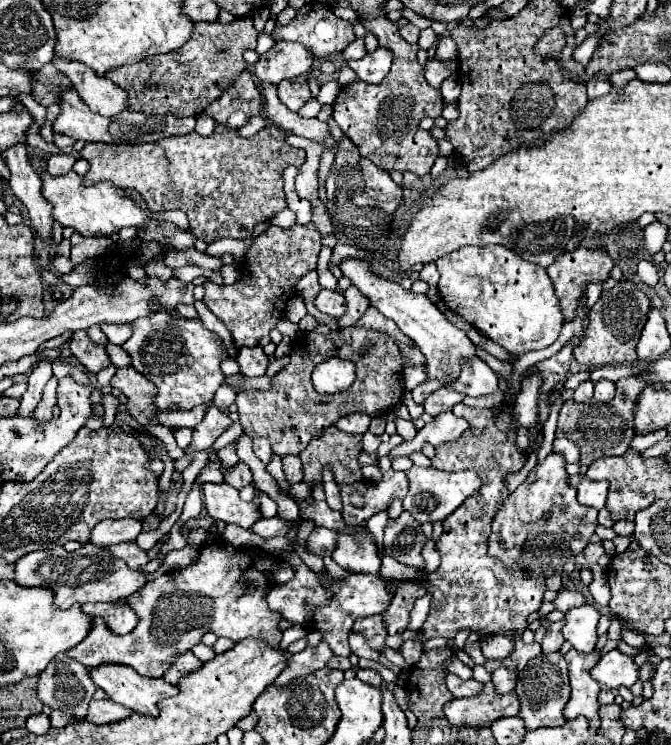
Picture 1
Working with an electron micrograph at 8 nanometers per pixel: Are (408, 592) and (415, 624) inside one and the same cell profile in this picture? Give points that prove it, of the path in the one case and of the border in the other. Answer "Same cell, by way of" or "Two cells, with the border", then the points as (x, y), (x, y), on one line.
Two cells, with the border (408, 629), (410, 613), (417, 598), (428, 593)

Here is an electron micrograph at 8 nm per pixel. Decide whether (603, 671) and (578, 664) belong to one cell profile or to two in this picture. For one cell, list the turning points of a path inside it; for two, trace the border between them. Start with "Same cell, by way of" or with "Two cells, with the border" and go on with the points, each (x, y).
Two cells, with the border (601, 655), (599, 661), (595, 664), (595, 667), (593, 669), (590, 669), (590, 675), (593, 677), (593, 680), (596, 680), (603, 688)

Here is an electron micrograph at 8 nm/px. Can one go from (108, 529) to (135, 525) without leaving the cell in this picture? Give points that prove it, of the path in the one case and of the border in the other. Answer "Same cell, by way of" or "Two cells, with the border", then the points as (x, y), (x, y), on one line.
Same cell, by way of (122, 525)

